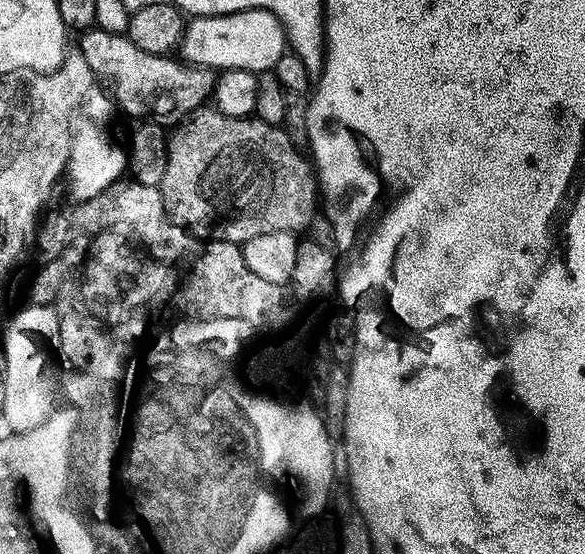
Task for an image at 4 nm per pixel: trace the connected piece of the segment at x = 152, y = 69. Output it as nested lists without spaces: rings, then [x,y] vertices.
[[[98,26],[88,28],[78,38],[78,51],[89,62],[91,76],[104,80],[114,103],[133,116],[141,115],[144,108],[154,123],[175,126],[212,99],[217,76],[202,64],[189,64],[179,58],[171,60],[175,58],[170,55],[154,56],[133,46],[127,35],[107,32]]]

